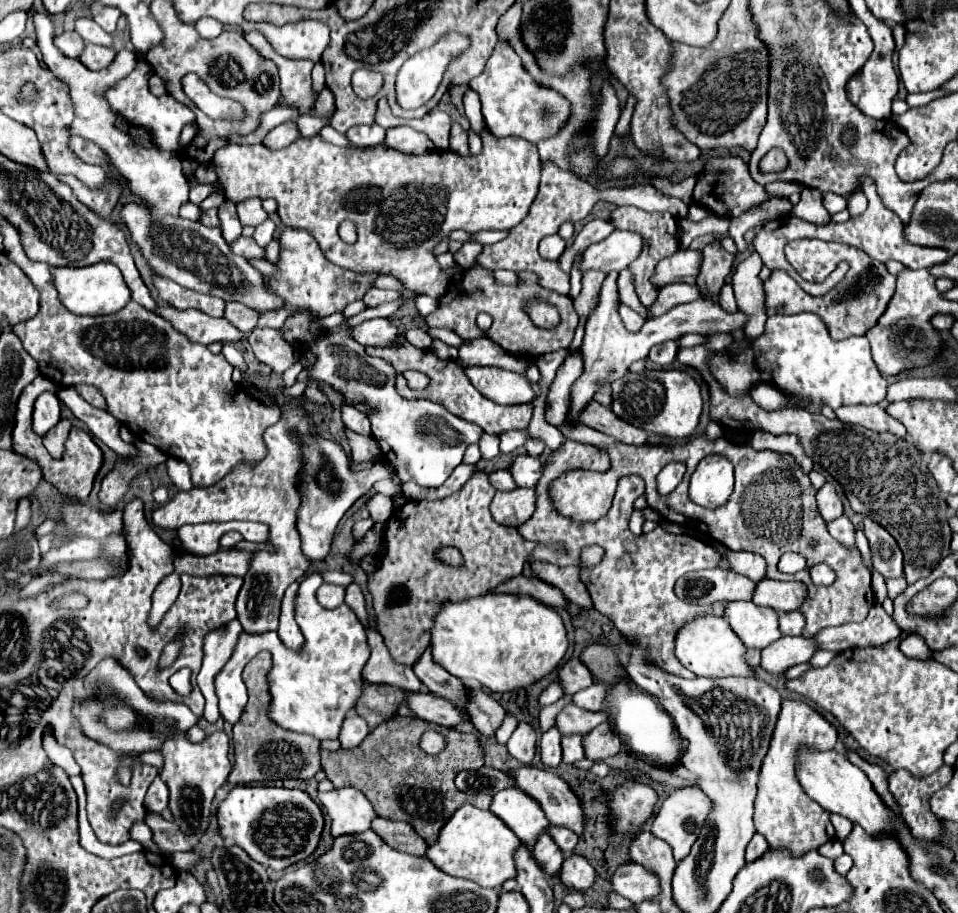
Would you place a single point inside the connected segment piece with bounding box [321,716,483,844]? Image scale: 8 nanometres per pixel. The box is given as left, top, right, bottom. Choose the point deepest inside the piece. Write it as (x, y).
(404, 783)

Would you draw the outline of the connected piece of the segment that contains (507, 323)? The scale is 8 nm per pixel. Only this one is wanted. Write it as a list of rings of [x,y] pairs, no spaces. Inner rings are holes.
[[[471,266],[459,282],[453,282],[449,286],[449,292],[439,300],[439,308],[433,314],[429,314],[425,318],[425,322],[435,328],[449,328],[455,334],[459,334],[461,338],[479,338],[479,328],[475,324],[475,318],[481,312],[485,312],[493,318],[493,324],[485,332],[485,336],[487,338],[491,336],[491,340],[495,340],[503,350],[519,354],[523,358],[535,358],[535,356],[541,356],[547,352],[555,352],[559,348],[567,348],[571,344],[575,328],[579,324],[579,316],[573,310],[573,302],[569,296],[561,296],[561,294],[545,290],[541,286],[517,286],[517,288],[499,286],[493,292],[489,292],[489,282],[493,282],[489,270],[485,270],[481,266]],[[529,300],[551,302],[559,310],[559,318],[561,318],[559,324],[553,326],[551,330],[543,330],[543,328],[535,326],[523,308],[523,304]]]

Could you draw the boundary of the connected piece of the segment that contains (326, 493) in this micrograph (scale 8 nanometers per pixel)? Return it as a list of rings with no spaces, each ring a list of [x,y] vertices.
[[[321,436],[311,438],[311,446],[305,454],[305,468],[301,476],[301,506],[297,510],[297,528],[301,534],[301,550],[311,562],[325,560],[329,554],[329,546],[335,534],[335,528],[343,514],[353,506],[353,502],[371,490],[377,480],[391,478],[393,468],[387,462],[375,462],[369,470],[351,470],[347,454],[333,440],[325,440]]]

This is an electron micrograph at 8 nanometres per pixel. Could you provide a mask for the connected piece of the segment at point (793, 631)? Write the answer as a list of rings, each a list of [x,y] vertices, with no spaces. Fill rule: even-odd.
[[[797,610],[779,614],[779,632],[785,636],[801,636],[803,624],[805,624],[805,620]]]

